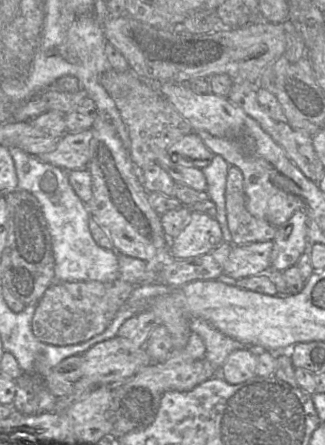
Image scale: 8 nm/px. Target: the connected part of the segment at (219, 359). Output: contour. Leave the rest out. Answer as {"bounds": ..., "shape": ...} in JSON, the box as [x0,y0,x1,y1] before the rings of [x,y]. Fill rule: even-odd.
{"bounds":[190,318,246,370],"shape":[[[191,318],[190,328],[204,341],[206,346],[205,358],[216,370],[220,370],[231,352],[246,347],[243,343],[223,334],[201,318]]]}

